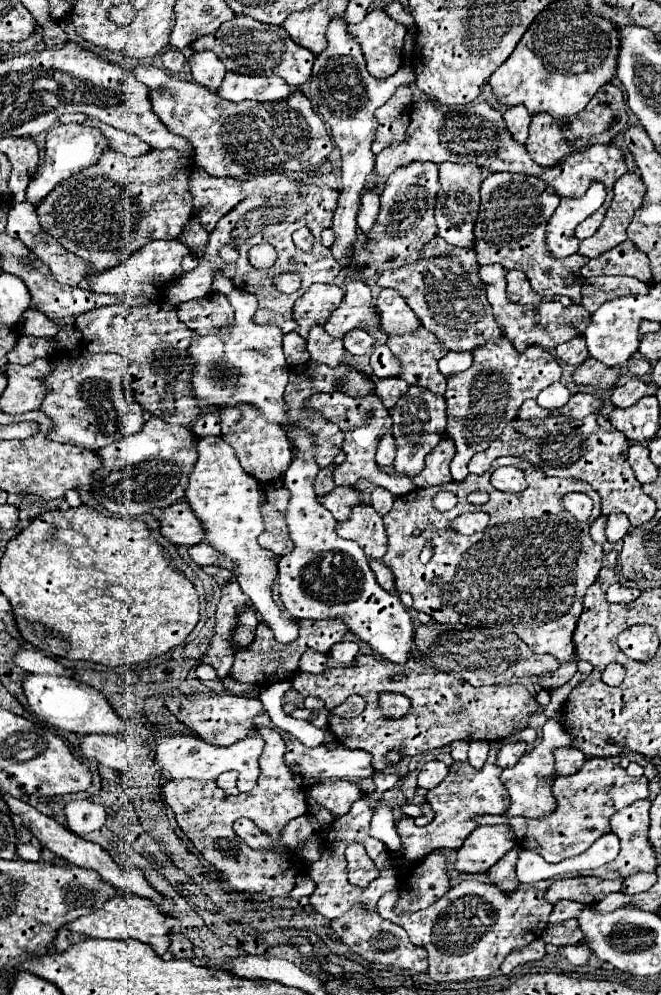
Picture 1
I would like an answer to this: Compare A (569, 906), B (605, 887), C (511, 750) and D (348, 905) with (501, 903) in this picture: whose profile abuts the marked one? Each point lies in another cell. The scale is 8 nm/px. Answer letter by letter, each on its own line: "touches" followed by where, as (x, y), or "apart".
A: touches (550, 914)
B: touches (547, 899)
C: apart
D: touches (401, 927)

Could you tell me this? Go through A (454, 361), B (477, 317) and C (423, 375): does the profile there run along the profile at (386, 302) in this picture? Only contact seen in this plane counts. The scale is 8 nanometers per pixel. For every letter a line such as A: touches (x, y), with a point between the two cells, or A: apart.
A: apart
B: touches (406, 302)
C: touches (404, 333)

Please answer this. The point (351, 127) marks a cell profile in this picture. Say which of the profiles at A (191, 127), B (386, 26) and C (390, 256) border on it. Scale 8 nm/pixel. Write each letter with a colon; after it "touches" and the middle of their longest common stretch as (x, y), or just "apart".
A: touches (317, 112)
B: touches (365, 59)
C: touches (351, 258)

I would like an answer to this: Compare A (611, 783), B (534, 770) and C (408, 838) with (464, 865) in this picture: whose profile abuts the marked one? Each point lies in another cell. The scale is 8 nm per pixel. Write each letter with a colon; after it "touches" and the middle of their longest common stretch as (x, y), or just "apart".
A: touches (514, 834)
B: touches (494, 825)
C: touches (466, 837)

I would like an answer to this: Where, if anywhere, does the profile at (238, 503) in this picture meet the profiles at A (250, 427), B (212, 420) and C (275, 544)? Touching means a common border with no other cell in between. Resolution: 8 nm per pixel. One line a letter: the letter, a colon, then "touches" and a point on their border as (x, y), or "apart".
A: touches (238, 459)
B: touches (209, 435)
C: touches (263, 524)

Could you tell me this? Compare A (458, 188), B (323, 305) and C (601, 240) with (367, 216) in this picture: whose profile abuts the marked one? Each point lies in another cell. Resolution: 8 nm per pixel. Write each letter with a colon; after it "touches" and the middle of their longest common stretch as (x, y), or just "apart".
A: apart
B: apart
C: apart

